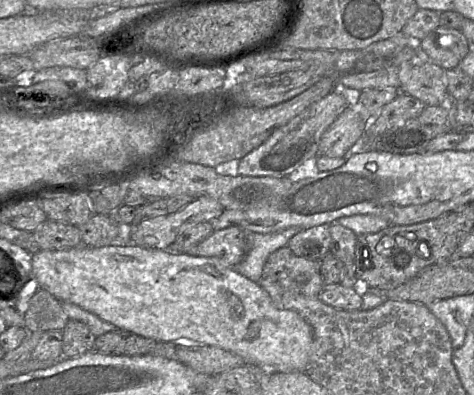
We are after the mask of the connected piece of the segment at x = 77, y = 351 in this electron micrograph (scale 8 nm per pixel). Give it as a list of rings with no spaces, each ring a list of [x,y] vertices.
[[[69,320],[62,334],[62,360],[78,357],[93,350],[95,336],[87,324]]]

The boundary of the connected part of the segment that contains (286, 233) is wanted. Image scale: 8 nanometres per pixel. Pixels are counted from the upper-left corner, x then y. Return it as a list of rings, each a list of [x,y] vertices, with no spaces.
[[[290,227],[267,234],[246,232],[246,254],[234,268],[240,274],[258,283],[262,278],[263,267],[269,255],[281,247],[288,246],[291,237],[301,230],[300,227]]]

